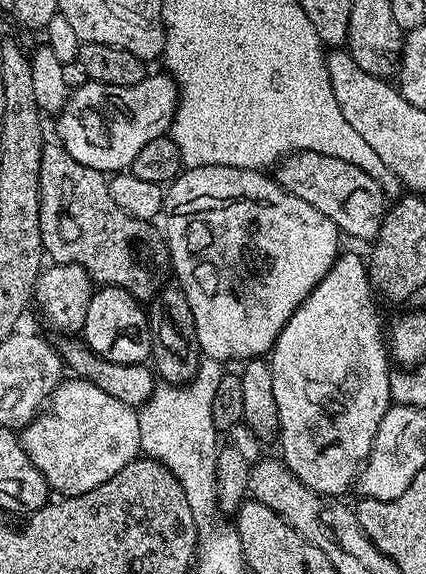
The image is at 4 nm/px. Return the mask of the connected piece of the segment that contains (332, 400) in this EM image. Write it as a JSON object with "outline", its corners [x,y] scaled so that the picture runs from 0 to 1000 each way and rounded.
{"outline":[[[812,439],[786,448],[786,460],[674,556],[631,615],[641,700],[650,704],[653,793],[671,821],[697,829],[718,850],[751,861],[805,861],[796,857],[822,843],[826,848],[847,810],[871,789],[885,742],[923,702],[923,648],[908,643],[913,613],[901,587],[897,592],[890,582],[890,554],[871,524],[876,503],[862,484],[862,463],[854,448]]]}

